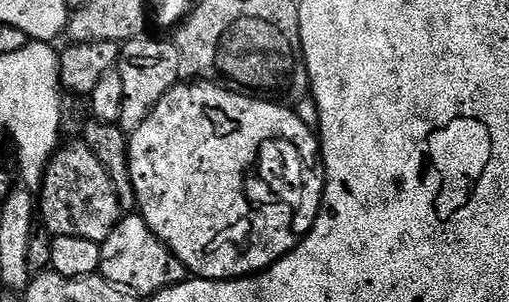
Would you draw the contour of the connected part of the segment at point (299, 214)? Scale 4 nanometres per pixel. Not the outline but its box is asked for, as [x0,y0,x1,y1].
[129,80,324,280]

